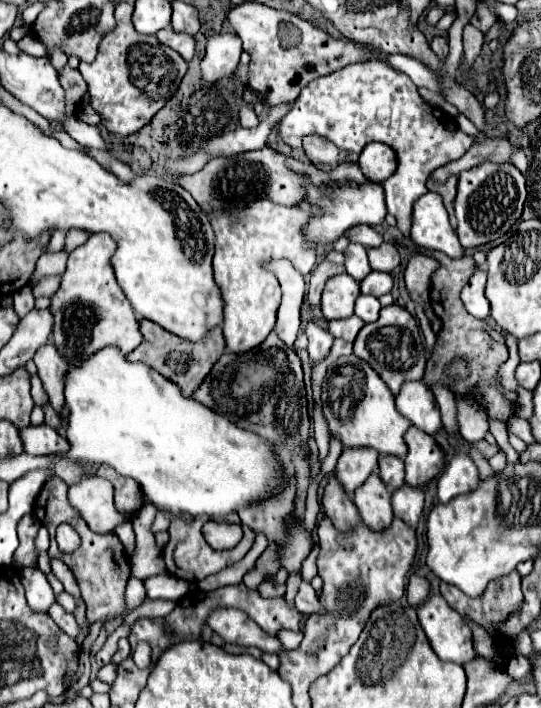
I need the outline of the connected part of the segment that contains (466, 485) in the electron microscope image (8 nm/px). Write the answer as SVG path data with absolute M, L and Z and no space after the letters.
M458 454L456 458L450 460L442 476L438 478L438 500L446 504L460 494L468 494L476 490L478 484L480 484L480 476L476 464L468 454Z

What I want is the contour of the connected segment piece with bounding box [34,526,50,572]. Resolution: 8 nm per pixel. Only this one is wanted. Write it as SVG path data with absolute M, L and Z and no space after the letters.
M40 526L40 530L38 530L38 534L36 534L36 538L34 538L34 546L36 546L36 552L38 552L38 556L42 558L42 570L44 572L48 572L50 568L46 568L46 560L48 560L48 556L46 556L46 552L48 552L48 542L50 542L50 538L48 538L48 530L44 528L44 526Z

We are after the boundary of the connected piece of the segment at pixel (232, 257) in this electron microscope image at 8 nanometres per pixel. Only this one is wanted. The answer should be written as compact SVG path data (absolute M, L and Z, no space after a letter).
M254 200L254 204L248 204L248 208L244 208L242 212L222 212L222 214L212 212L212 214L210 214L210 222L212 222L212 228L214 228L214 232L216 232L216 254L214 254L212 268L214 268L214 280L216 280L216 284L218 284L220 292L222 292L222 302L224 302L224 326L222 326L222 330L224 330L226 350L230 350L230 352L234 352L234 354L242 354L242 352L248 352L248 350L256 348L258 344L262 344L262 342L266 340L266 336L272 332L272 328L274 328L274 324L276 324L276 310L278 310L278 306L280 306L280 284L278 284L278 280L276 280L276 276L274 276L272 272L268 272L268 270L262 268L262 264L260 264L262 260L270 260L270 258L290 258L290 262L292 262L298 270L304 270L304 274L308 274L308 272L314 268L314 264L316 264L316 252L314 252L312 248L306 248L306 240L304 240L304 236L302 236L302 226L304 226L306 220L310 218L310 214L316 214L316 212L318 212L318 208L314 208L314 206L310 206L310 204L300 204L300 208L296 208L296 206L270 204L270 200Z

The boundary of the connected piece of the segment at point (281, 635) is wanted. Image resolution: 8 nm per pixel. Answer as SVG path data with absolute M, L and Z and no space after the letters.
M280 630L278 634L276 634L276 638L280 640L280 644L284 646L284 648L296 648L300 642L302 642L302 632L290 632L290 630Z

